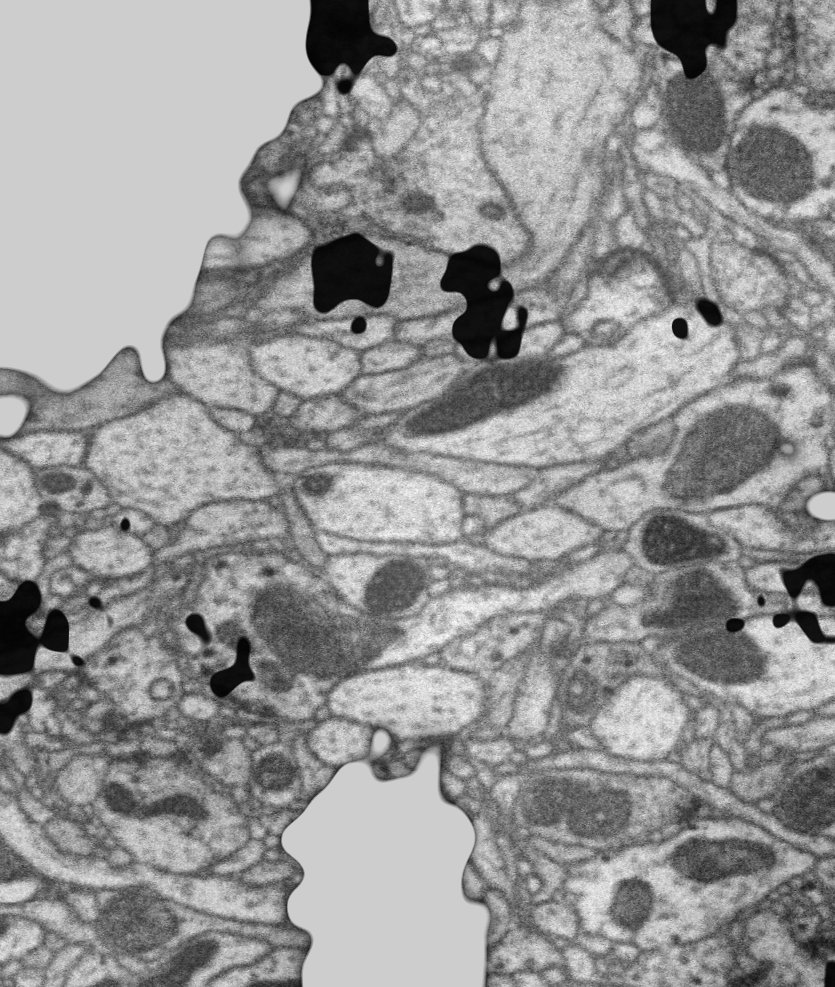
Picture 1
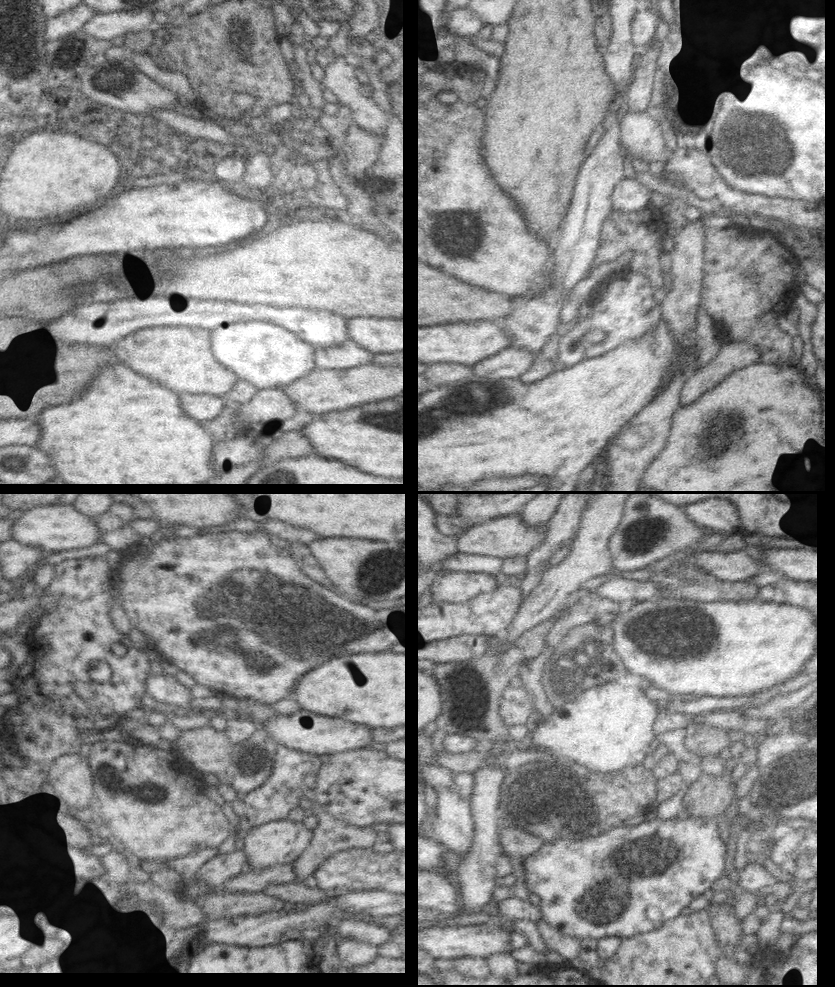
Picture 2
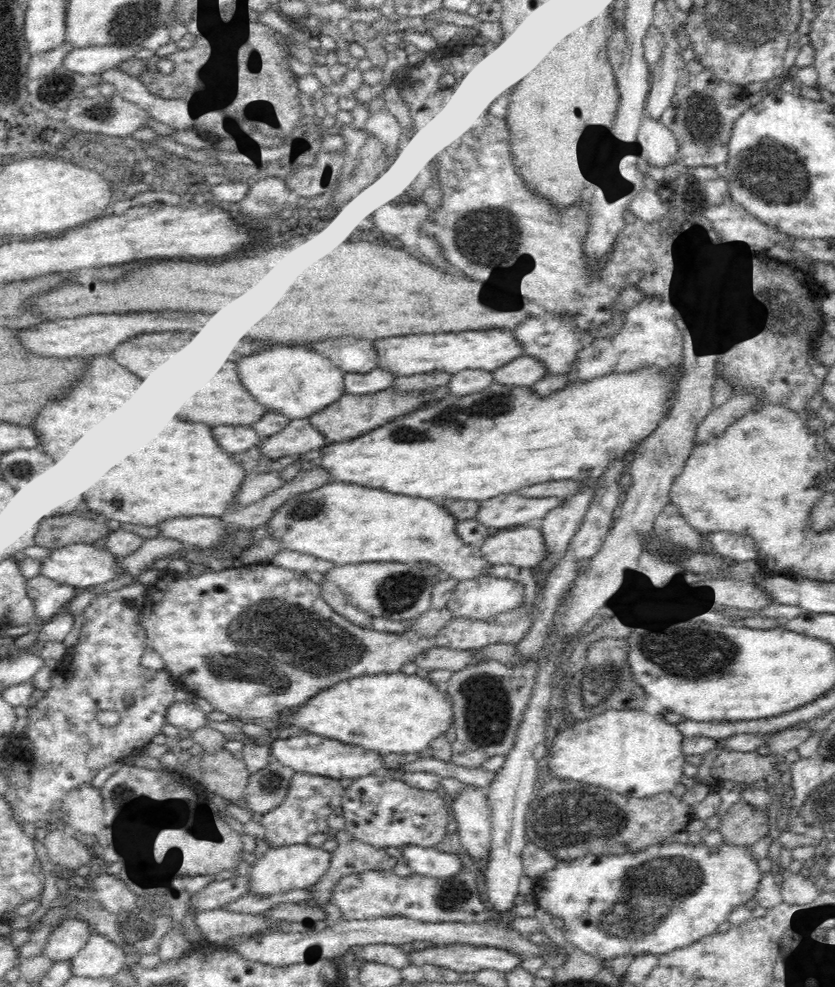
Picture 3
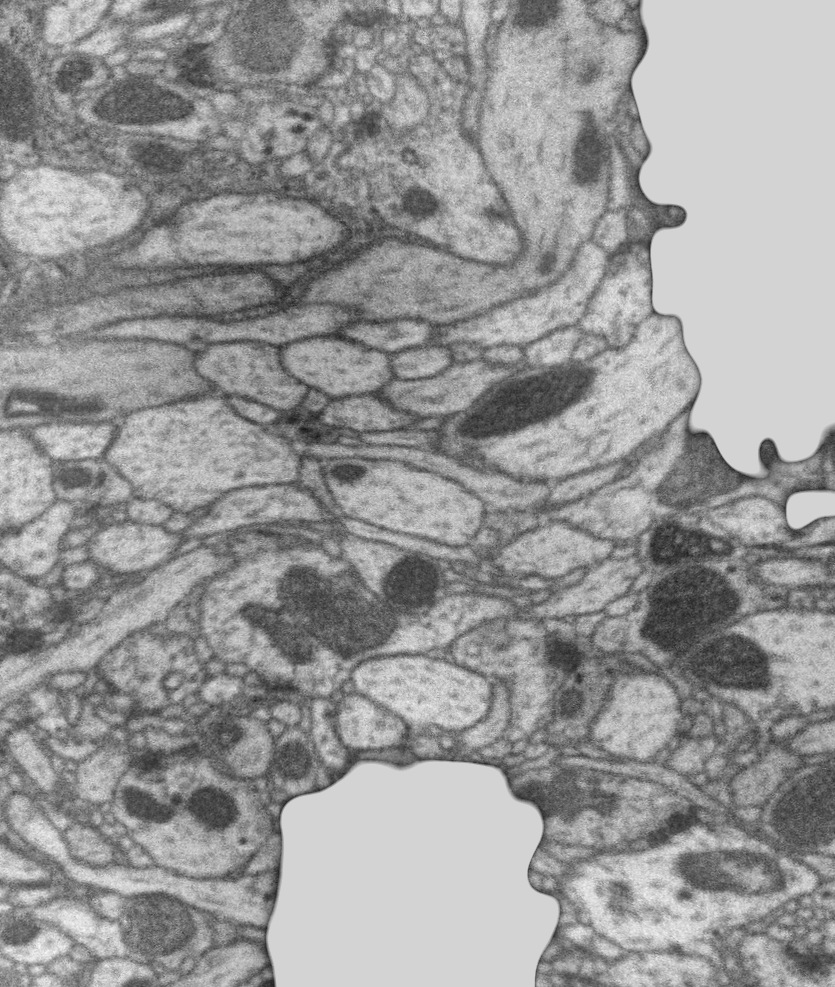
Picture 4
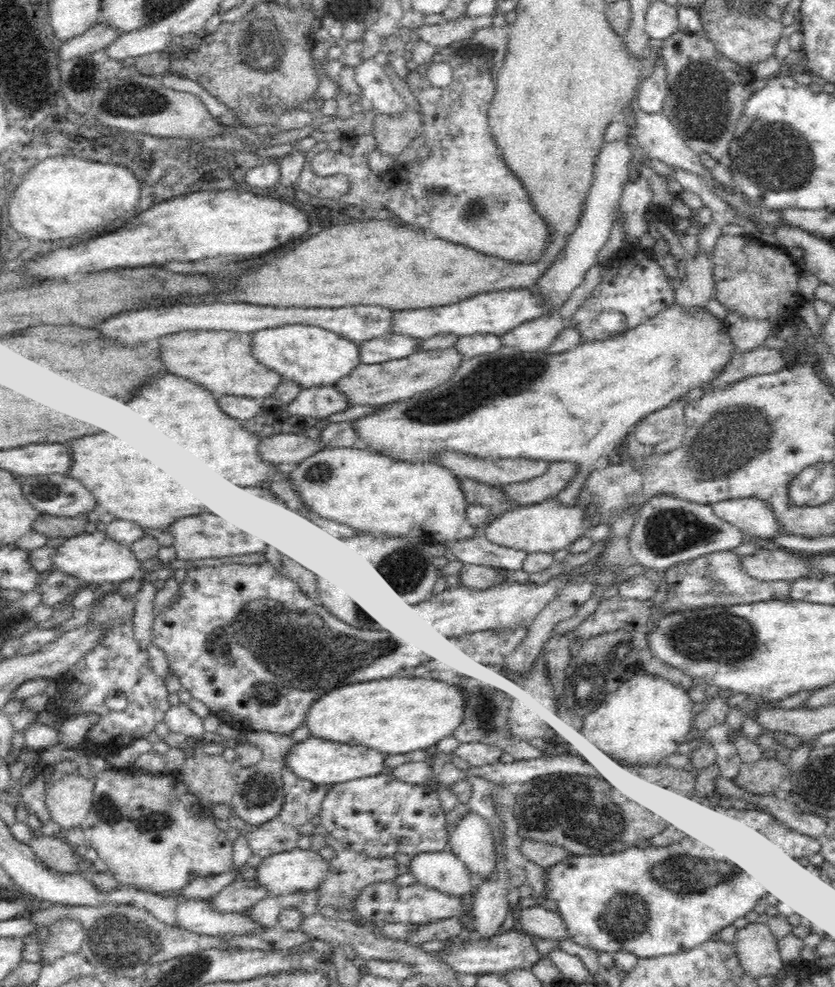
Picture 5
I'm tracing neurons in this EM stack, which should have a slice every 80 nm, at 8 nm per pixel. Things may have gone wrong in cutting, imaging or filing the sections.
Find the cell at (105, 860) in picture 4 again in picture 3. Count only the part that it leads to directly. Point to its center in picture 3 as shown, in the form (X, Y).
(65, 851)

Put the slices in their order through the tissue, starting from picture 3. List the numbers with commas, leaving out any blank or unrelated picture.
3, 2, 5, 1, 4

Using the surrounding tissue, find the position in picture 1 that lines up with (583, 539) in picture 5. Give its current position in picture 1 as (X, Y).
(578, 546)

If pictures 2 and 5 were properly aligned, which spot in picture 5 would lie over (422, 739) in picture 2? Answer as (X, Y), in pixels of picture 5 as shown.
(434, 752)

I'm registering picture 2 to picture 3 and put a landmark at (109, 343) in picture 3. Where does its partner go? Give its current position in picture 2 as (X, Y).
(107, 339)

